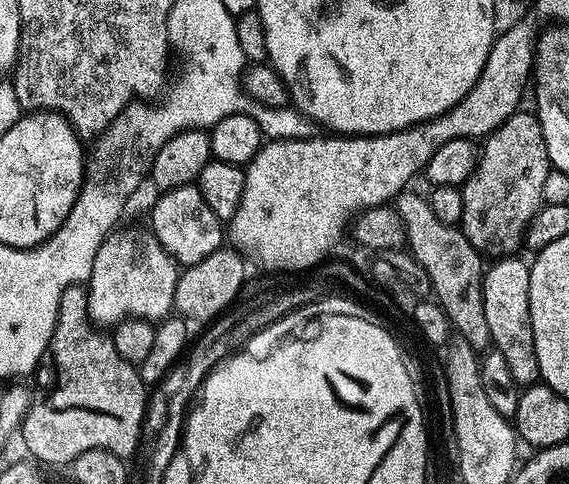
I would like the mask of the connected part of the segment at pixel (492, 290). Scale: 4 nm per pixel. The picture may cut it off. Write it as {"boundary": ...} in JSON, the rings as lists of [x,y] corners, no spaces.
{"boundary":[[[516,255],[497,258],[484,269],[483,310],[491,330],[492,347],[503,354],[511,370],[511,378],[519,386],[536,384],[541,380],[539,358],[535,358],[535,334],[531,330],[531,294],[529,293],[529,264]]]}

